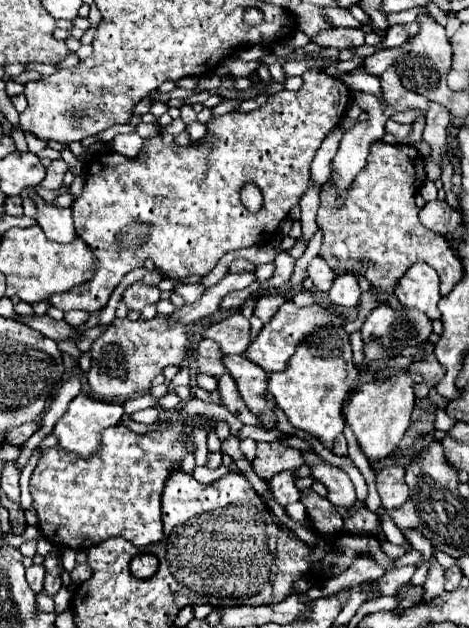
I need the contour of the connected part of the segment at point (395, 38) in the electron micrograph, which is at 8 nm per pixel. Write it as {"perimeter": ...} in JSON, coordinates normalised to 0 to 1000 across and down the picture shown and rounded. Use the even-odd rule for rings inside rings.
{"perimeter":[[[870,37],[870,40],[836,40],[832,53],[823,56],[819,68],[810,68],[810,78],[827,78],[827,75],[849,75],[857,72],[870,59],[891,53],[891,37]]]}

